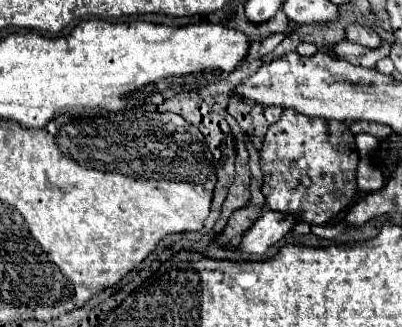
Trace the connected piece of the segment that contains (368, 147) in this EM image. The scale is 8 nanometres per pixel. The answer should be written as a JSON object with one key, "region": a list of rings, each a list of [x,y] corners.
{"region":[[[368,133],[356,135],[356,147],[358,147],[358,151],[360,151],[362,157],[372,155],[372,153],[376,151],[376,145],[378,145],[378,139],[376,139],[376,137],[372,137],[372,135],[368,135]]]}

